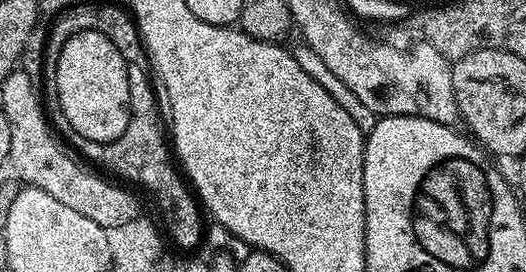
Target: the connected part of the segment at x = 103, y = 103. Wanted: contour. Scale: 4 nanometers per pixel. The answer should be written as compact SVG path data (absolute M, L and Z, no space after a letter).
M85 30L65 42L57 61L58 108L82 137L109 143L125 133L131 118L127 67L125 58L103 33Z

